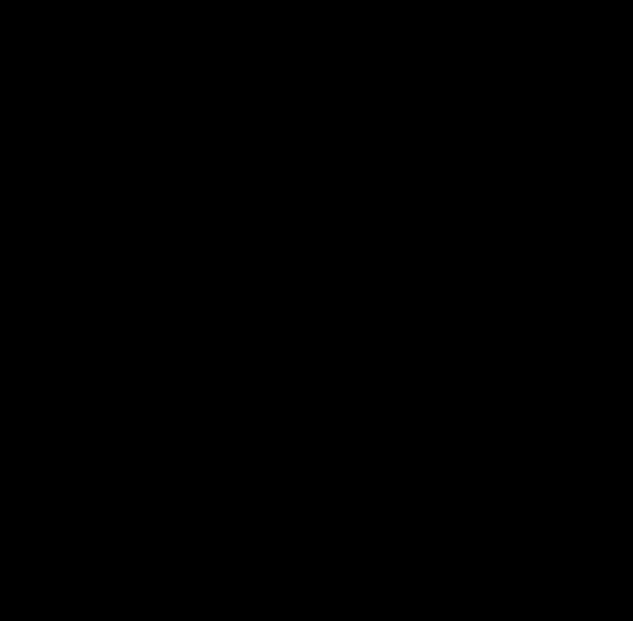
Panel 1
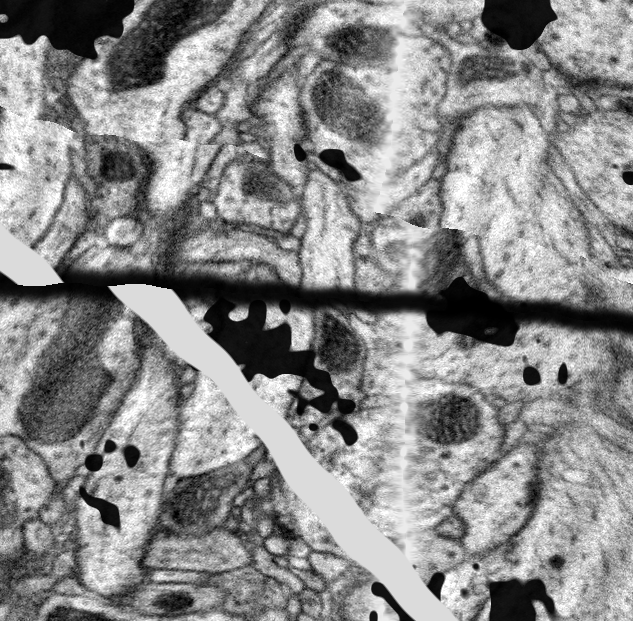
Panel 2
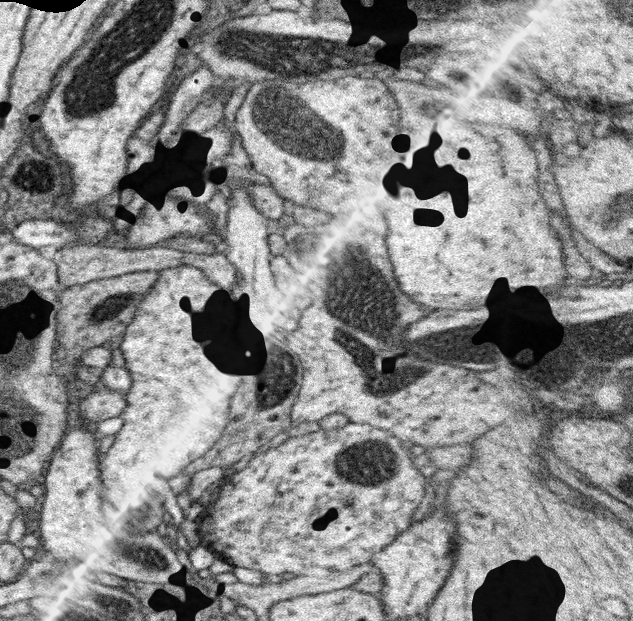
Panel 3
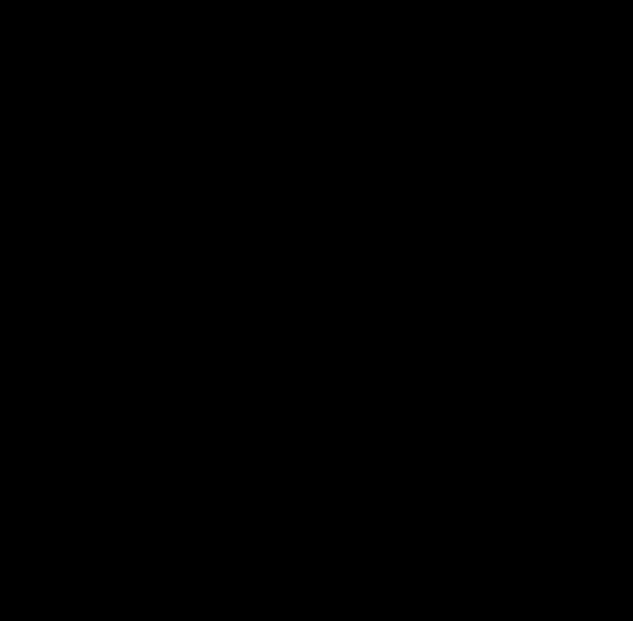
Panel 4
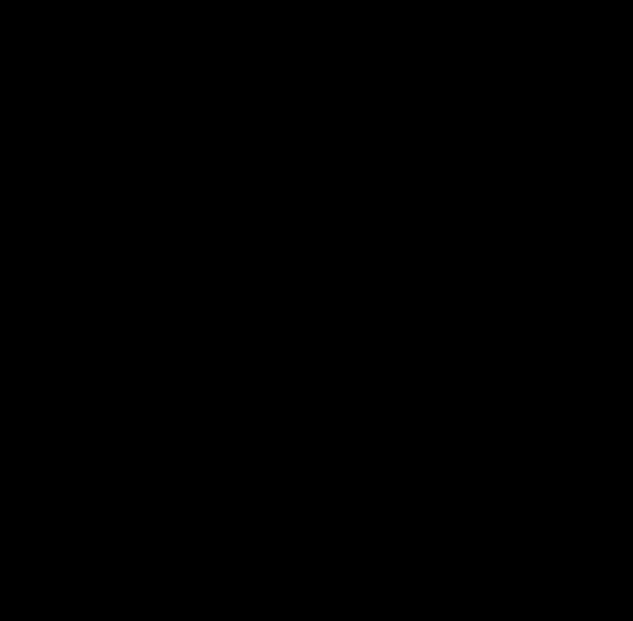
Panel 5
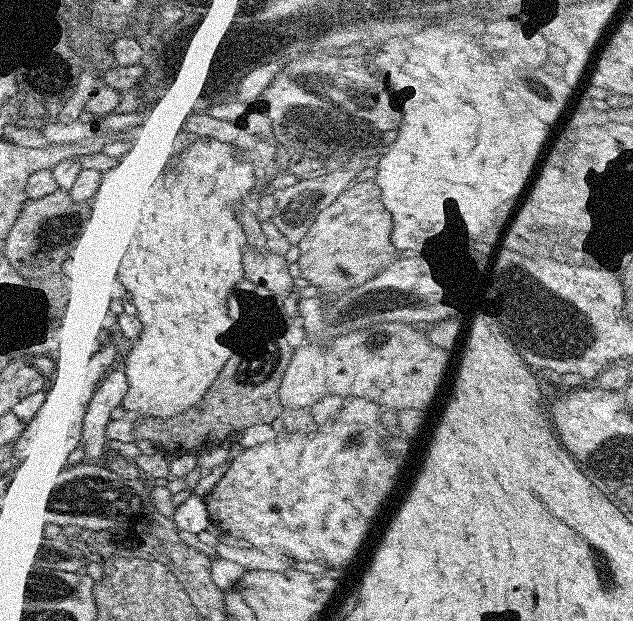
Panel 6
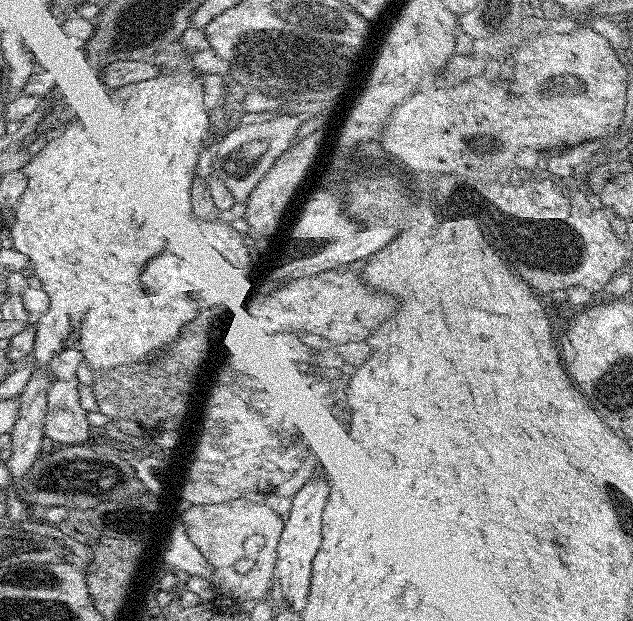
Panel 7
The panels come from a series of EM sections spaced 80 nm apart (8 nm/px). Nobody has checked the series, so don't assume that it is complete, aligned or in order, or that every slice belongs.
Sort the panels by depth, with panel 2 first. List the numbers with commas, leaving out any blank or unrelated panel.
2, 3, 6, 7

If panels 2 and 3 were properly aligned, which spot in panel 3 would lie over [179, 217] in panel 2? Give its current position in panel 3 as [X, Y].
[87, 233]

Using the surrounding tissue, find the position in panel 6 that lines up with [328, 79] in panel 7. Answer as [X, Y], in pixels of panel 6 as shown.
[358, 149]

